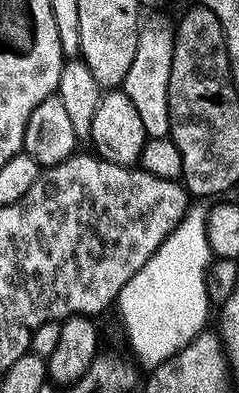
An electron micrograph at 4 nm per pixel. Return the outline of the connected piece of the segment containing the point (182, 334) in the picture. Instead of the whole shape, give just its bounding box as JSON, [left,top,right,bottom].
[118,208,214,367]

